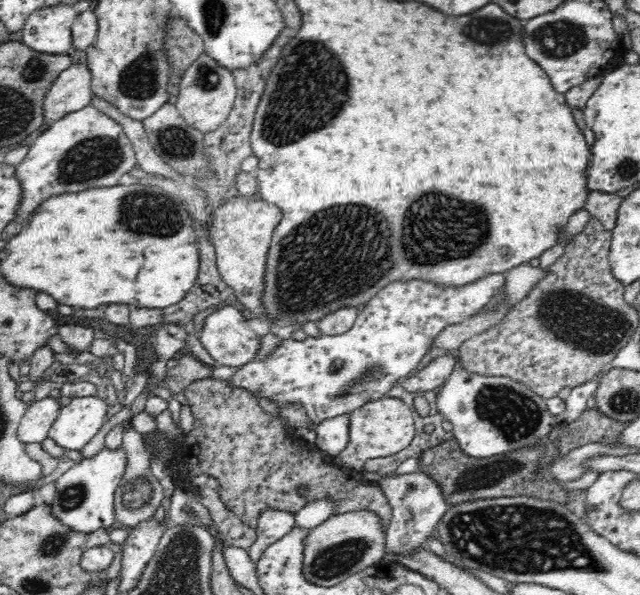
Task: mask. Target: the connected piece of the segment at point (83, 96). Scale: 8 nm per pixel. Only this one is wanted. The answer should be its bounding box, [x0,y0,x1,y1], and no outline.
[44,62,94,120]

